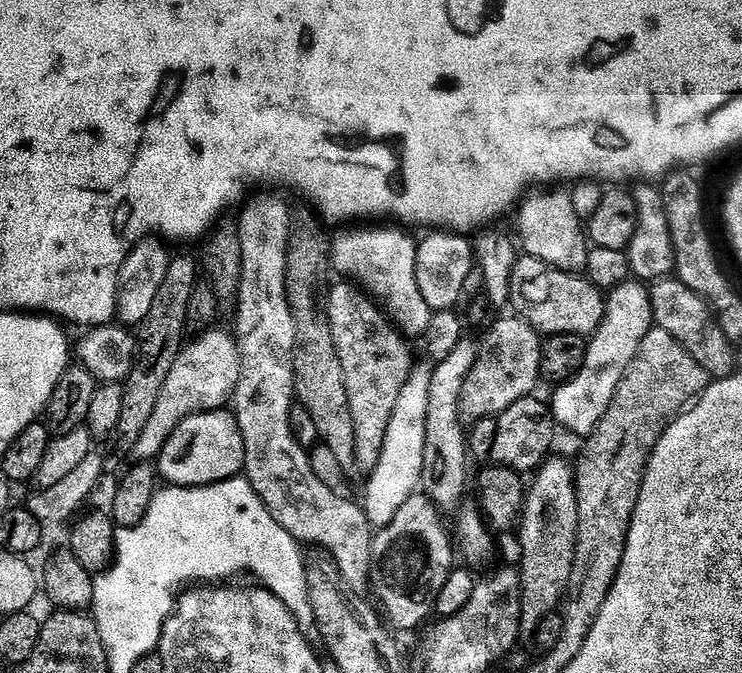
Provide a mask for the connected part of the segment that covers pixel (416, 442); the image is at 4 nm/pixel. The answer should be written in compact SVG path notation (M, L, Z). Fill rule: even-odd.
M408 404L400 408L400 412L394 410L389 426L384 434L384 446L380 451L378 459L375 461L376 469L372 472L372 477L368 480L368 493L362 497L364 511L368 514L368 519L373 522L387 522L402 510L402 506L411 496L417 495L420 484L420 475L424 472L424 451L429 451L430 439L428 436L427 416L424 412L412 412Z

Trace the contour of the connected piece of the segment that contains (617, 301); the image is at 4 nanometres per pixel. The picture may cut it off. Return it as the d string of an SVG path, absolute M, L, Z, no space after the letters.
M625 282L611 289L604 320L591 337L592 345L584 352L584 363L573 375L577 376L566 381L550 396L552 415L556 417L557 425L561 429L569 428L581 438L587 438L596 431L606 410L612 405L621 382L624 381L632 359L639 354L646 334L653 327L652 297L643 283Z

